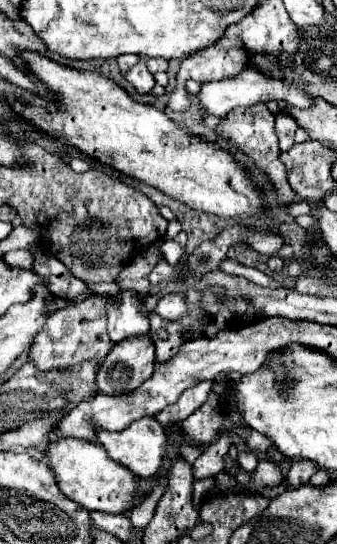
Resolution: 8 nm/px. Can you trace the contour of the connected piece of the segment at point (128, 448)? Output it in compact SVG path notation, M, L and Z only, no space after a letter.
M146 416L124 428L122 432L108 432L108 430L96 430L96 442L108 452L108 456L128 468L138 478L154 478L158 474L158 468L162 466L162 460L166 458L166 434L162 426Z

